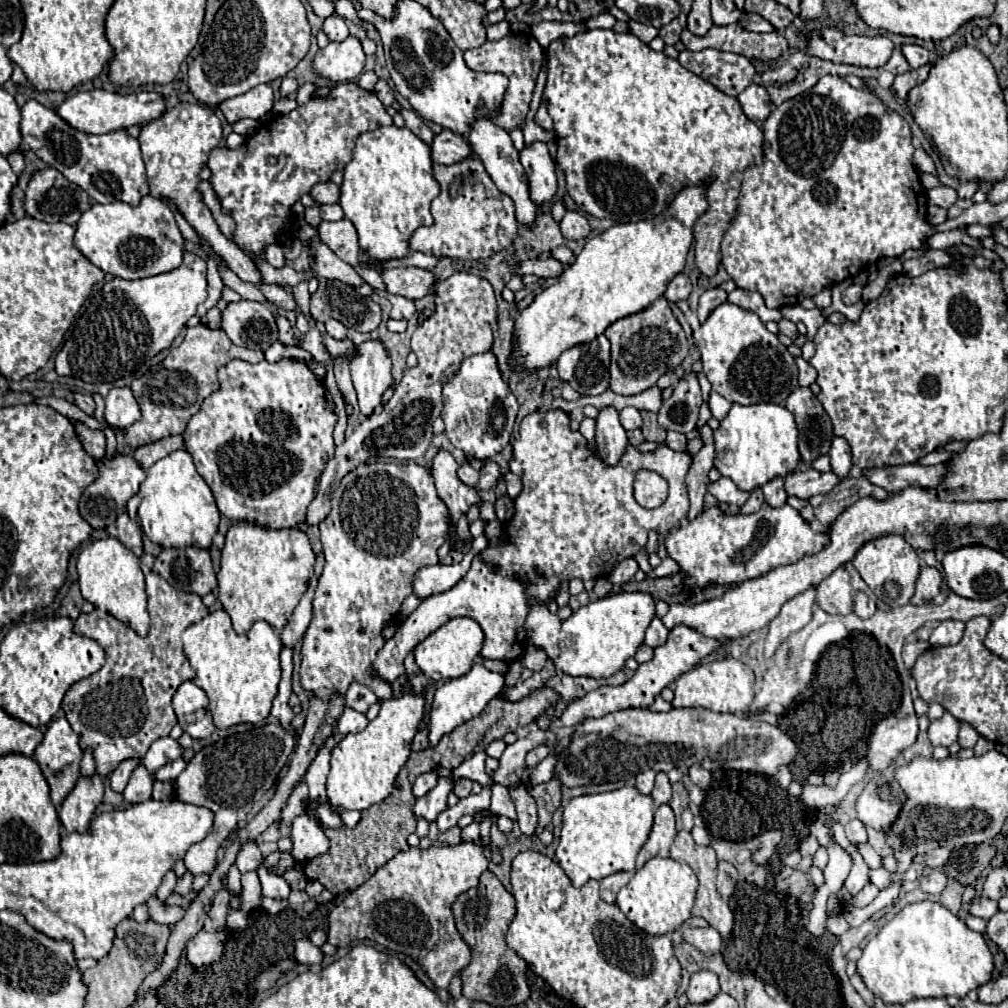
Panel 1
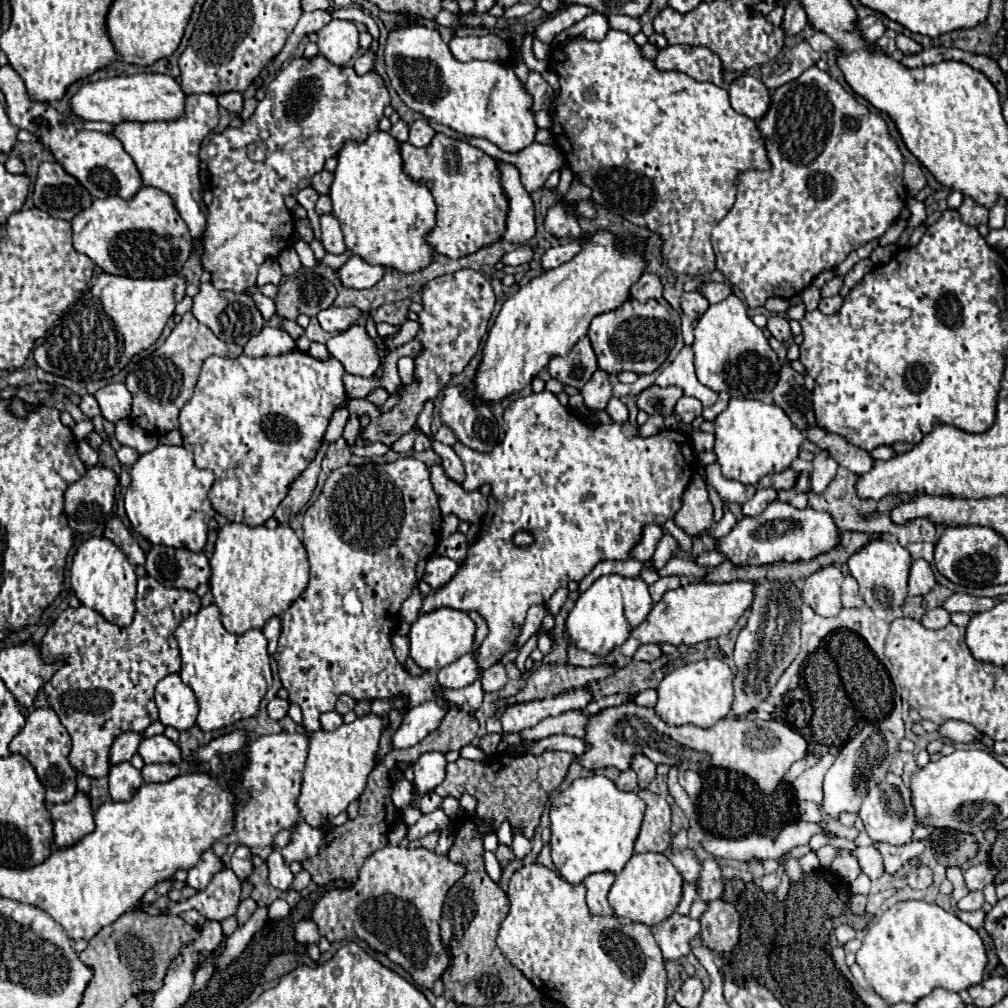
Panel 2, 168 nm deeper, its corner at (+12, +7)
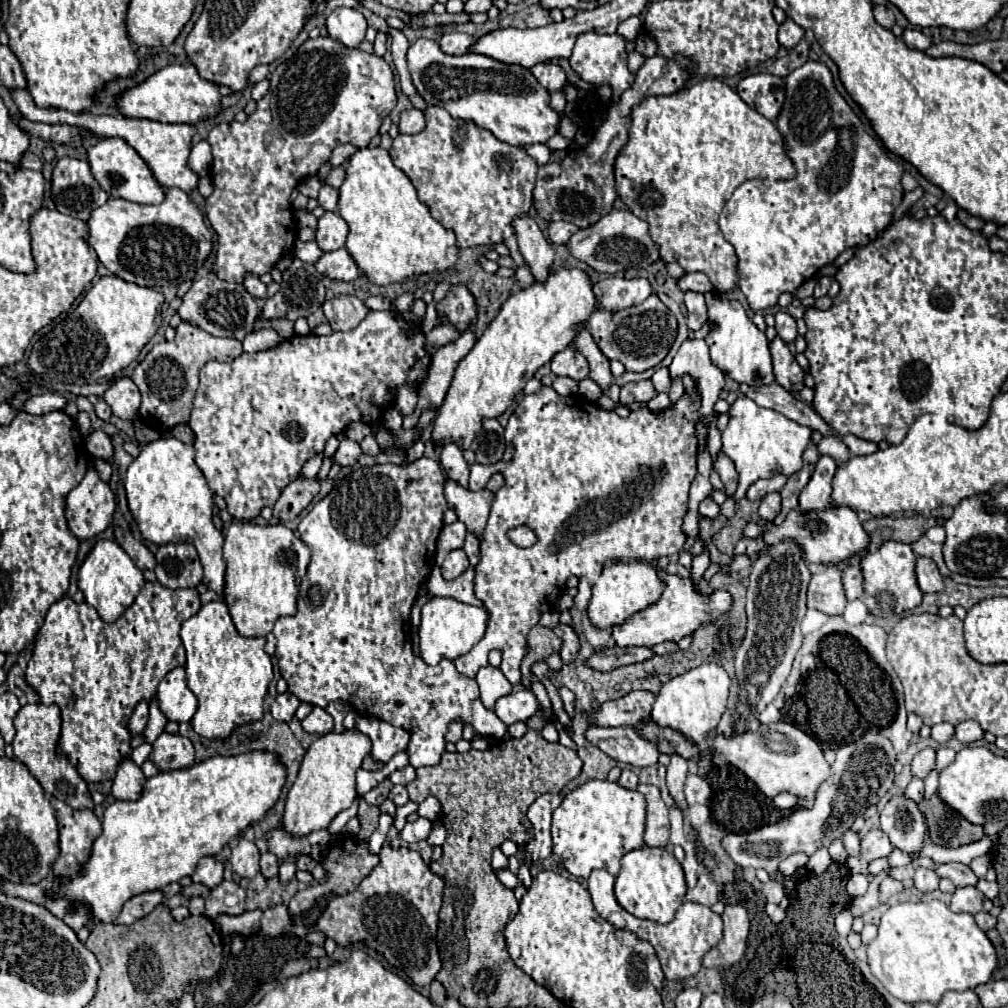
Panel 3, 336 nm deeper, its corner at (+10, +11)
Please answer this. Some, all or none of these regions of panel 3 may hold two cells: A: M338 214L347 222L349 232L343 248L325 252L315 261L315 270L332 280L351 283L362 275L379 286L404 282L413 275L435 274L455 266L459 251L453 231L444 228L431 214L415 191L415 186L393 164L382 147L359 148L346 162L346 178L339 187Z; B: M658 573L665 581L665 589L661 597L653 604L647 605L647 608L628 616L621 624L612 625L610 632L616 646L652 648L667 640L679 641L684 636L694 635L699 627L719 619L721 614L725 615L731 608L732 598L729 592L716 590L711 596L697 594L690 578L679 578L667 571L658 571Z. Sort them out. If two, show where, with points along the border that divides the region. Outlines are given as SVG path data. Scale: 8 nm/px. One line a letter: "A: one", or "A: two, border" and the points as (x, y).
A: two, border (344, 247), (353, 261), (362, 274)
B: one

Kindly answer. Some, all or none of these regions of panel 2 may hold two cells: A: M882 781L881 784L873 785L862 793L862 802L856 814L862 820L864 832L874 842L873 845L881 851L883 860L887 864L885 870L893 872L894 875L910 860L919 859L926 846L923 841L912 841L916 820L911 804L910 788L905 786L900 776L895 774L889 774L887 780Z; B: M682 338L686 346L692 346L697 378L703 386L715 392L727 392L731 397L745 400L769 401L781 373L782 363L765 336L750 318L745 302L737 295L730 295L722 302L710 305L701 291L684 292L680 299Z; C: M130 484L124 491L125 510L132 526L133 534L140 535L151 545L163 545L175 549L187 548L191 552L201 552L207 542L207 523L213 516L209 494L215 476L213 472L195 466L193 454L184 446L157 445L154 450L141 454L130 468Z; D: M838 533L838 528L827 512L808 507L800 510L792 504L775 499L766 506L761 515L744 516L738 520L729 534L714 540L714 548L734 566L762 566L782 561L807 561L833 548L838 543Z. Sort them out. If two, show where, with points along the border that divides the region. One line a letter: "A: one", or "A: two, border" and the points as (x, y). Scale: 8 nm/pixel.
A: two, border (912, 841), (900, 845), (887, 844), (885, 842), (874, 843)
B: two, border (710, 305), (693, 324), (692, 345)
C: one
D: one

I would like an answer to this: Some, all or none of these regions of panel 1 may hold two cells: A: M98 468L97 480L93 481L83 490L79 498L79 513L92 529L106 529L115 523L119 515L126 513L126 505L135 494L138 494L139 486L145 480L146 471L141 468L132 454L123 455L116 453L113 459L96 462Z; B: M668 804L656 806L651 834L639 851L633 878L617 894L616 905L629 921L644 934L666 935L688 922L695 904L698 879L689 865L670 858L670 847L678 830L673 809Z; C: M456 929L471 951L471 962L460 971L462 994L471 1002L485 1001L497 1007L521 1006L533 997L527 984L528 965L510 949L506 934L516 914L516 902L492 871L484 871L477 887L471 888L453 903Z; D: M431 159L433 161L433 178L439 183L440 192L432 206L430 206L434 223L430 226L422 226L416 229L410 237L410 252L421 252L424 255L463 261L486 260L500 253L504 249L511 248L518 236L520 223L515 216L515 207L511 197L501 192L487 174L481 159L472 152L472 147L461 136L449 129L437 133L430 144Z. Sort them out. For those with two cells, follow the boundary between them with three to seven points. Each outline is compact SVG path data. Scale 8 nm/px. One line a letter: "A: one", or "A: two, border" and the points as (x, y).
A: one
B: two, border (669, 858), (653, 856), (636, 870)
C: one
D: two, border (472, 152), (465, 158), (452, 164), (434, 164)

